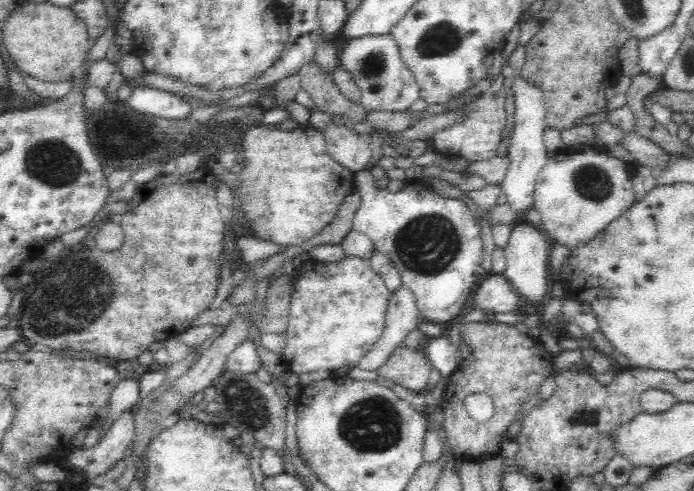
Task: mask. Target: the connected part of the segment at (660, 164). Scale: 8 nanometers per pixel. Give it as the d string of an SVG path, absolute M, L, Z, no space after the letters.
M633 130L625 132L622 135L622 140L616 142L616 146L622 146L624 150L634 155L640 166L653 166L656 169L664 170L673 160L671 154L664 153L654 142L640 136Z

